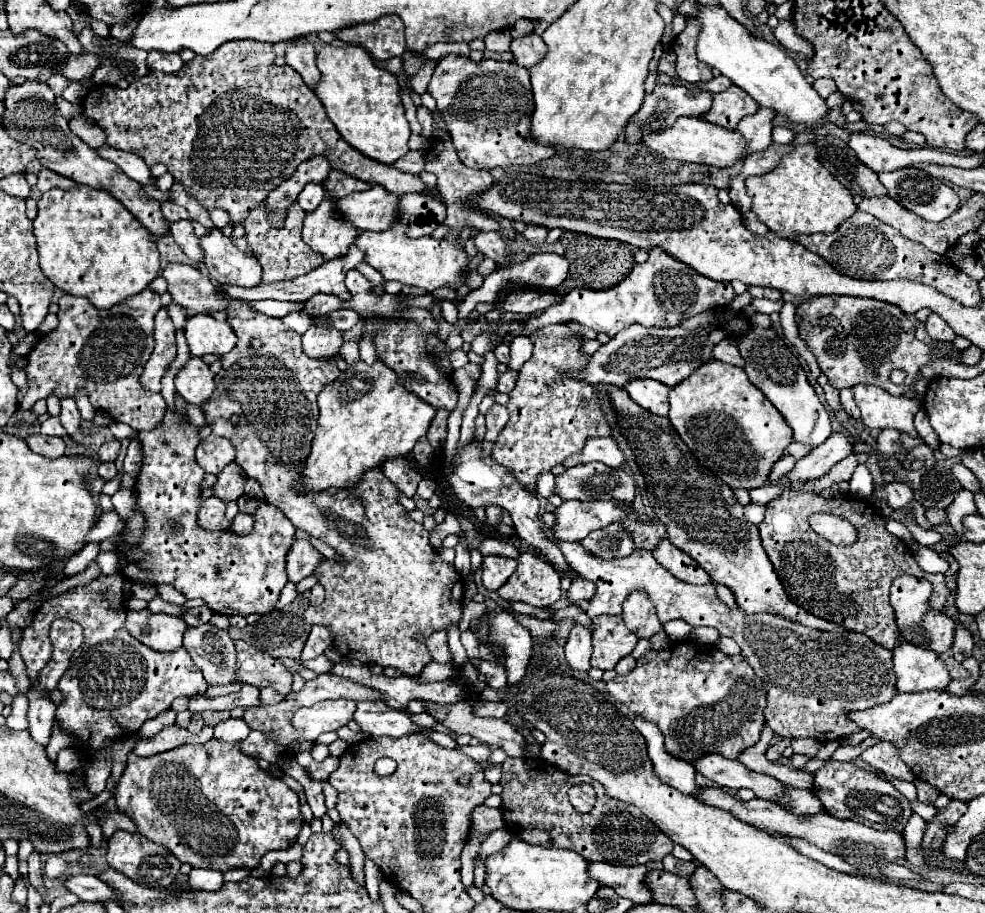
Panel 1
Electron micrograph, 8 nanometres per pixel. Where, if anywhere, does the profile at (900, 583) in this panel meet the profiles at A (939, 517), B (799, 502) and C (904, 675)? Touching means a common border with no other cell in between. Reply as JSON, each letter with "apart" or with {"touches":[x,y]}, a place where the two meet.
{"A":"apart","B":{"touches":[891,601]},"C":{"touches":[921,647]}}

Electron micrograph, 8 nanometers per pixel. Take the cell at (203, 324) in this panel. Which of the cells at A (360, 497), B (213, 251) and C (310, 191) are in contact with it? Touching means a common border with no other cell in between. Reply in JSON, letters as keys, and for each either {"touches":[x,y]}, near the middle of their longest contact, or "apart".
{"A":{"touches":[234,334]},"B":"apart","C":"apart"}

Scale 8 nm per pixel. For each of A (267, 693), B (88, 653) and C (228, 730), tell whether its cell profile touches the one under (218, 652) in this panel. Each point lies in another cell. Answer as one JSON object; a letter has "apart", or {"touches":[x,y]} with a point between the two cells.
{"A":"apart","B":{"touches":[195,664]},"C":"apart"}

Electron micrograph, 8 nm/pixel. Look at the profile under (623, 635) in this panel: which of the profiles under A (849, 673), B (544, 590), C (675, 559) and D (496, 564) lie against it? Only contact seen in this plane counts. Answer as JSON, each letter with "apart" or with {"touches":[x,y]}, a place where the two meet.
{"A":{"touches":[607,614]},"B":"apart","C":"apart","D":"apart"}

